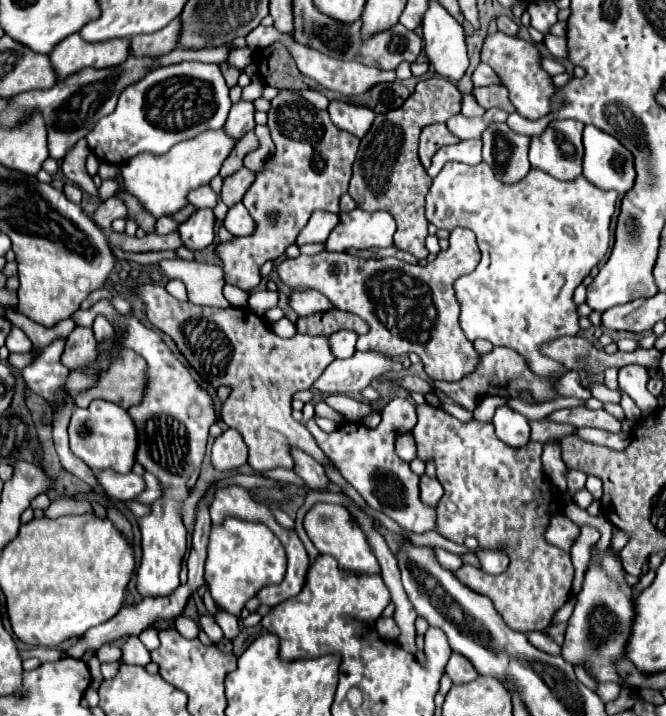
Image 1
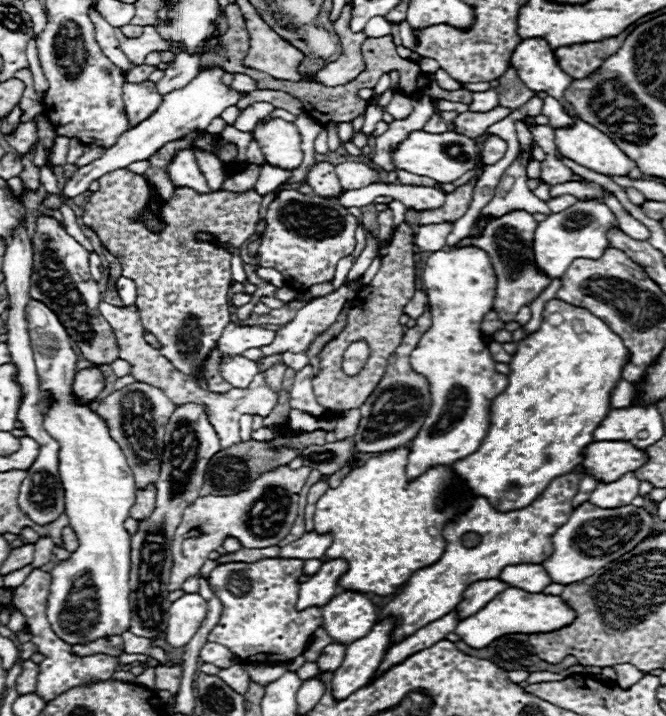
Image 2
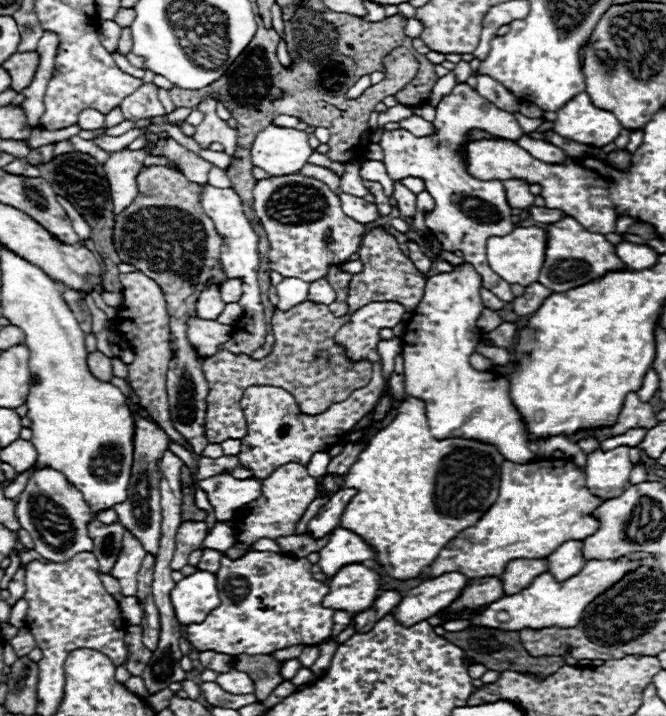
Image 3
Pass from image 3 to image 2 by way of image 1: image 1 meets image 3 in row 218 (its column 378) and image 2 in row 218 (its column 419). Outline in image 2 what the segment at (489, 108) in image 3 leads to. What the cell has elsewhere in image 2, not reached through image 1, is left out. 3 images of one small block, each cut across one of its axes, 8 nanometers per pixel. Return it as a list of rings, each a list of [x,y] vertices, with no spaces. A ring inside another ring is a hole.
[[[512,210],[500,218],[490,218],[480,236],[466,236],[454,247],[478,246],[484,248],[492,256],[492,264],[496,268],[498,288],[496,288],[496,304],[494,310],[500,314],[500,320],[510,322],[518,314],[518,310],[538,298],[538,294],[550,284],[550,280],[538,274],[534,266],[532,254],[532,238],[534,238],[536,220],[526,210]]]

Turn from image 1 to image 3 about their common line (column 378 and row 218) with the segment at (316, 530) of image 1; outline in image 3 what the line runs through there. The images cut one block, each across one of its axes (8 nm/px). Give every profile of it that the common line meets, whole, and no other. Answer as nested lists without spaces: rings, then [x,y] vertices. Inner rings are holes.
[[[570,216],[556,224],[548,224],[546,230],[548,230],[548,254],[538,282],[550,288],[552,292],[566,292],[584,286],[596,278],[602,278],[608,272],[628,270],[628,266],[618,260],[614,244],[610,244],[602,234],[588,232],[578,220]]]

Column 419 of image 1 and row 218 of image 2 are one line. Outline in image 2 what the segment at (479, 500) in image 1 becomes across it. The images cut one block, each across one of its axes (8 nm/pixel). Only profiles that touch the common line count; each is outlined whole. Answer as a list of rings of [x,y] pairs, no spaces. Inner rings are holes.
[[[472,180],[472,182],[456,188],[454,192],[446,194],[446,202],[438,210],[428,210],[428,212],[422,212],[422,214],[416,214],[416,212],[408,210],[406,212],[406,222],[424,226],[424,224],[438,224],[438,222],[446,222],[446,220],[458,220],[468,210],[468,206],[472,202],[474,184],[476,182]]]

